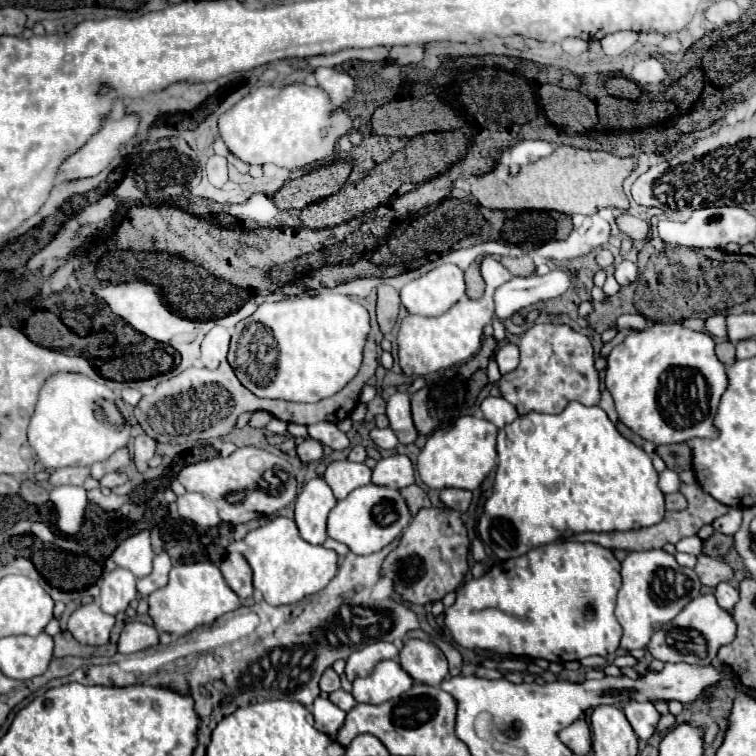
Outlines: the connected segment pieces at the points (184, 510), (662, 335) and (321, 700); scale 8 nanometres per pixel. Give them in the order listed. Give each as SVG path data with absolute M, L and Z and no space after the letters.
M185 492L183 496L177 498L177 506L179 506L179 514L183 518L193 520L201 528L213 528L221 522L221 518L217 514L217 508L203 494Z
M653 322L643 330L631 330L625 340L611 350L607 358L605 386L615 400L619 420L627 428L647 442L667 446L681 444L691 438L717 438L717 426L713 426L713 418L717 414L721 394L729 386L725 370L725 364L715 354L715 342L707 332L689 330L681 322Z
M319 696L315 702L313 702L313 708L311 708L313 716L315 716L315 726L319 732L335 738L337 732L341 730L343 722L345 722L345 716L347 712L341 710L337 704L333 704L327 696Z

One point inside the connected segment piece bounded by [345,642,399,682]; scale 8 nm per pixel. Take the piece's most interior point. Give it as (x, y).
(360, 663)

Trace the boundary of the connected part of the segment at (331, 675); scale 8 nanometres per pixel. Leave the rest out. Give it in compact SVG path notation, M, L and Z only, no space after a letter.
M327 668L327 670L325 670L325 674L321 676L319 686L321 686L321 692L325 692L325 694L331 694L331 692L339 690L339 688L341 688L339 674L337 674L333 668Z

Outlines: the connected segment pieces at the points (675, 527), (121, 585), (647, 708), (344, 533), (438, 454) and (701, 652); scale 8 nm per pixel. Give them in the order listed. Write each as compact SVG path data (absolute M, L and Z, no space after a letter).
M697 482L695 484L681 484L679 492L687 498L687 508L681 510L681 512L667 512L665 518L659 524L655 524L655 526L641 528L641 530L627 530L627 532L599 532L599 534L585 532L585 534L573 536L571 540L595 542L595 544L601 544L601 546L605 546L609 550L615 550L615 548L623 548L623 550L653 550L653 548L663 548L663 544L667 544L667 542L679 542L685 536L695 536L701 526L711 524L713 520L717 520L719 516L723 516L723 514L727 514L731 510L725 504L717 502L711 494L701 490L701 486Z
M111 557L105 562L104 572L97 581L100 588L97 602L103 612L115 616L119 612L125 612L131 600L135 600L137 590L135 590L137 578L125 570L118 568Z
M627 702L623 708L631 728L635 730L635 734L641 740L649 740L655 734L657 728L657 720L659 720L659 712L655 710L655 706L651 702Z
M367 484L367 486L355 488L347 498L335 504L335 508L329 512L327 534L337 542L347 544L349 550L355 554L373 554L385 548L387 544L391 544L403 532L403 528L411 522L411 518L413 516L399 490Z
M461 416L451 426L435 430L427 438L427 444L423 446L417 458L417 470L421 480L433 490L443 490L443 488L475 490L485 480L489 470L495 466L497 458L495 436L497 436L497 426L477 416Z
M703 594L697 596L693 602L689 602L671 622L661 626L647 650L653 654L655 660L661 662L689 662L689 664L699 664L699 666L709 666L717 658L717 652L721 646L731 644L737 634L737 624L733 622L733 616L725 612L713 594Z

